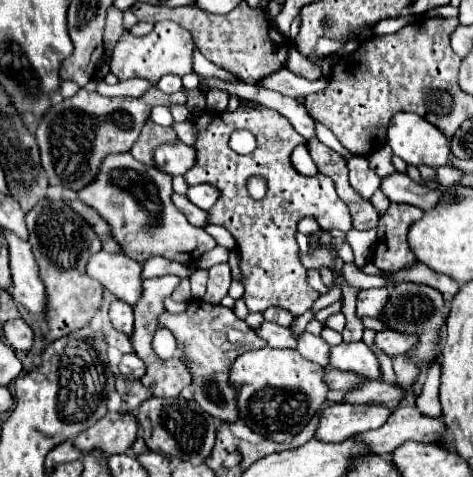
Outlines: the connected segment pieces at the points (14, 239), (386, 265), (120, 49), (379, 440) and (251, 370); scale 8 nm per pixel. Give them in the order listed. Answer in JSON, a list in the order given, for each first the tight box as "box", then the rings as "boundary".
[{"box":[3,231,43,315],"boundary":[[[3,231],[9,245],[9,267],[13,279],[13,299],[21,303],[27,311],[43,315],[43,283],[39,279],[39,269],[31,255],[31,245],[11,231]]]},{"box":[373,203,423,271],"boundary":[[[391,203],[377,225],[377,243],[373,265],[384,271],[398,271],[417,263],[407,245],[407,231],[413,221],[421,219],[423,211],[407,203]]]},{"box":[111,21,193,79],"boundary":[[[159,21],[155,23],[155,29],[147,37],[133,37],[129,33],[123,33],[123,37],[117,41],[113,49],[111,73],[115,73],[119,79],[163,77],[165,73],[185,75],[193,71],[191,51],[193,51],[191,33],[187,33],[181,25],[173,21]]]},{"box":[353,407,447,457],"boundary":[[[397,407],[383,427],[365,431],[353,437],[355,443],[365,445],[369,453],[379,457],[387,457],[399,443],[417,441],[417,443],[433,443],[437,435],[447,433],[441,419],[431,419],[419,413],[417,407]]]},{"box":[229,347,329,443],"boundary":[[[271,347],[239,355],[231,365],[229,381],[237,389],[239,419],[255,433],[277,443],[293,439],[325,403],[329,391],[323,383],[323,367],[307,363],[299,351]]]}]

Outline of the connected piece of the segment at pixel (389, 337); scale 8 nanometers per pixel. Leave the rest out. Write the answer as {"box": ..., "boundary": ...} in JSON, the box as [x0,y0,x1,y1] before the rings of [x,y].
{"box":[375,331,415,357],"boundary":[[[379,331],[375,335],[375,345],[385,355],[397,357],[397,355],[407,353],[411,349],[411,345],[415,345],[415,337],[409,337],[409,335],[397,333],[397,331]]]}

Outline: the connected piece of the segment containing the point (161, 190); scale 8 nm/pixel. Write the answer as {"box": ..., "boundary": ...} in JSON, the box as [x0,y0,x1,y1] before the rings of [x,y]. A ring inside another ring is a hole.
{"box":[77,153,217,265],"boundary":[[[109,153],[103,157],[95,179],[77,191],[77,199],[93,207],[109,223],[111,235],[119,243],[121,251],[137,263],[145,263],[147,259],[159,255],[169,261],[193,265],[217,243],[211,235],[193,227],[183,217],[183,213],[171,203],[171,193],[169,175],[139,163],[131,153]]]}

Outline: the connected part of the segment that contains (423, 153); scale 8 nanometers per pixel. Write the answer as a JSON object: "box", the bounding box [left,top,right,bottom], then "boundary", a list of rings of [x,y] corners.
{"box":[387,113,449,167],"boundary":[[[396,113],[389,123],[387,145],[405,163],[441,167],[449,157],[447,137],[415,113]]]}

